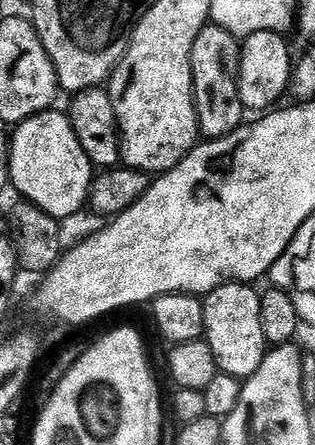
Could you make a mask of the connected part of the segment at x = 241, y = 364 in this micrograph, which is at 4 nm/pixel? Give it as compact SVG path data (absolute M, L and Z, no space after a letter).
M244 282L223 284L203 297L204 331L214 350L216 367L221 373L237 378L252 376L262 366L266 355L263 332L261 293Z

